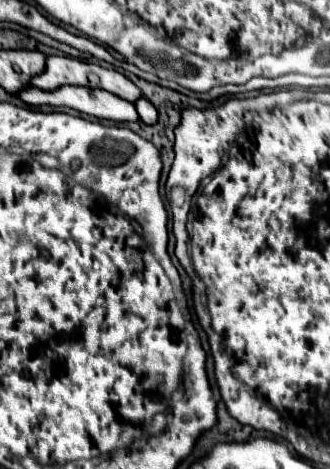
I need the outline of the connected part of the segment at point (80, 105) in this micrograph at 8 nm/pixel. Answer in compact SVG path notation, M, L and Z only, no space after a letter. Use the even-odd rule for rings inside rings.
M63 85L53 91L43 91L37 87L27 87L17 93L21 101L29 105L55 105L55 107L69 107L79 113L107 119L107 121L137 121L139 115L133 103L127 103L103 89L79 87L79 85Z

